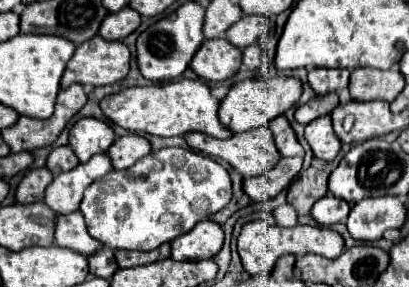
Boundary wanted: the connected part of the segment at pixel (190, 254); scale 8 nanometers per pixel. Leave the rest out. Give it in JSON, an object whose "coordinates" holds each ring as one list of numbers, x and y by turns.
{"coordinates":[[206,219,200,221,192,231,172,241,172,257,176,261,200,261,212,259,224,241,224,231,218,223]]}

